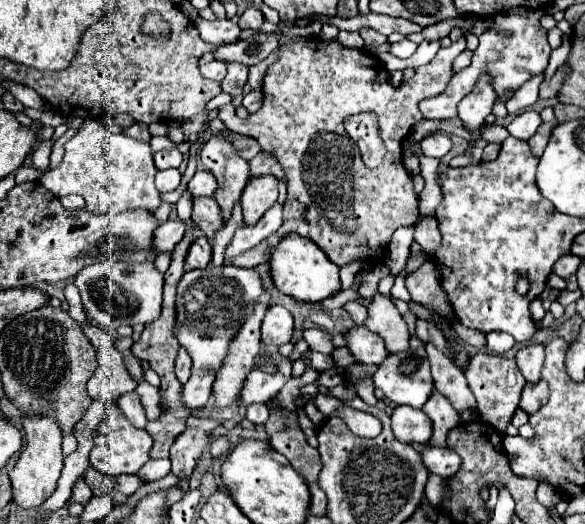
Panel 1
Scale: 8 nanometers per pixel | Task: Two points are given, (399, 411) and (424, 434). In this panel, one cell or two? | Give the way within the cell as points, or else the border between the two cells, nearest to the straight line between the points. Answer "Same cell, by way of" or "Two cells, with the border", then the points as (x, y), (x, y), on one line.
Same cell, by way of (424, 426)

